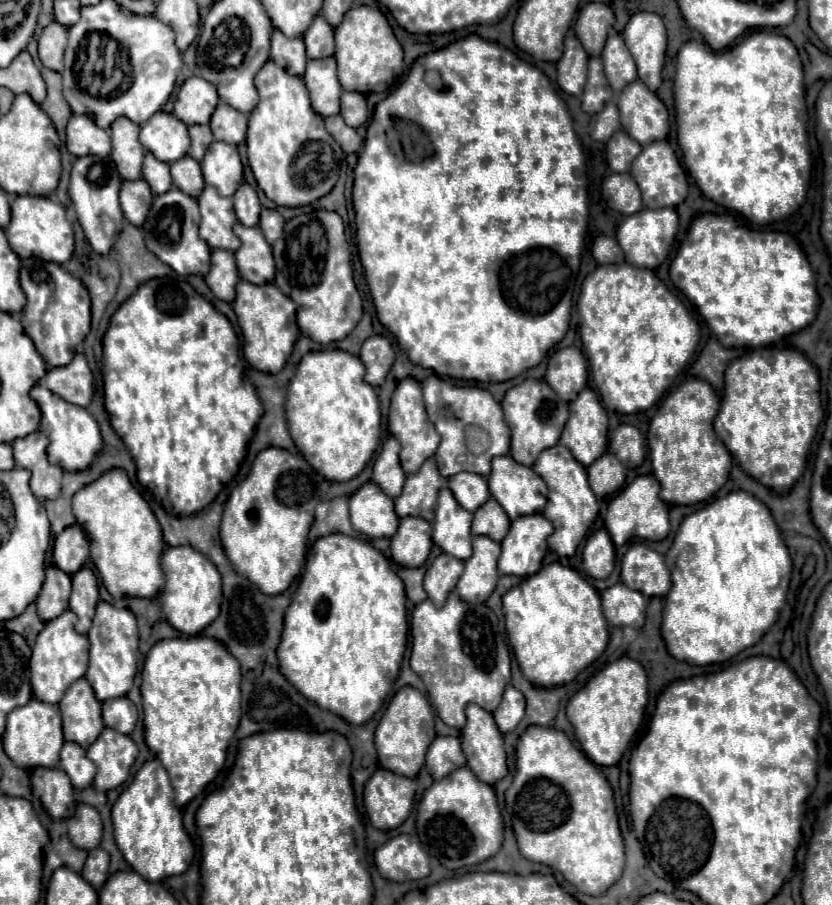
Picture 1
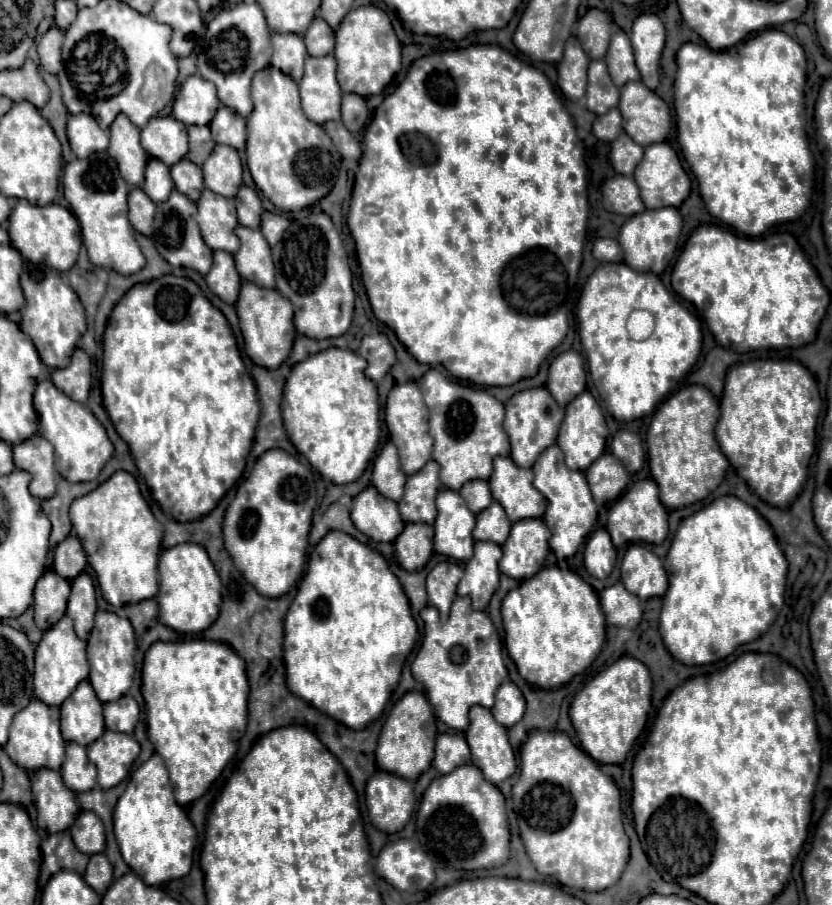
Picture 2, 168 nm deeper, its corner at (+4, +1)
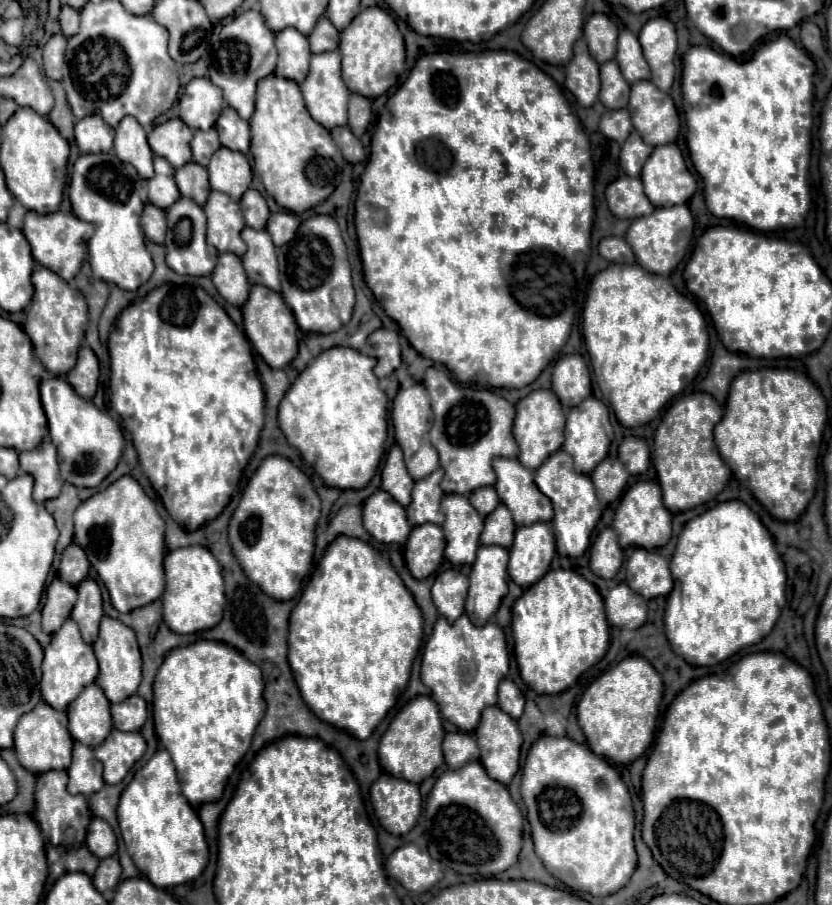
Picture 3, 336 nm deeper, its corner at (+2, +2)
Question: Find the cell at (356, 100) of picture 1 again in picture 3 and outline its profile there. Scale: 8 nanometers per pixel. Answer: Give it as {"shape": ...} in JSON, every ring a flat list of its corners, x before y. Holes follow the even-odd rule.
{"shape":[[351,94,349,98,349,128,359,138,371,122,371,100,359,94]]}

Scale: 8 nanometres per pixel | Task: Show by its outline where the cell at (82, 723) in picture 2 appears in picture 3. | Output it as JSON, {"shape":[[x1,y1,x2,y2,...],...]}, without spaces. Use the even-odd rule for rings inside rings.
{"shape":[[89,684,67,708,69,732,73,740,91,748,99,746,111,732,111,712,103,690,97,684]]}

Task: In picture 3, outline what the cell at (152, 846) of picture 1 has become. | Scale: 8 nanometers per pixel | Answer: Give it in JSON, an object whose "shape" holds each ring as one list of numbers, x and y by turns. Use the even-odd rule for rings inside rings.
{"shape":[[159,750,123,790,117,808,119,828,139,872,159,888,195,880,209,860,203,824,181,794,175,766,167,750]]}

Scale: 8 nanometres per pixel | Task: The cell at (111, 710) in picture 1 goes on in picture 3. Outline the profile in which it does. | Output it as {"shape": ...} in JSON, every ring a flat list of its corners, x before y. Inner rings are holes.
{"shape":[[131,696,127,702,111,704,111,716,113,716,113,728,123,732,135,732,141,730,145,718,147,718,147,704,141,696]]}

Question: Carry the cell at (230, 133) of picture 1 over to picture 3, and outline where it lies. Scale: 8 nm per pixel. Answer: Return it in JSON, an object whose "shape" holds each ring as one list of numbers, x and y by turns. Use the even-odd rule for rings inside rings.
{"shape":[[225,106,223,114,219,116,219,122,215,124,217,132,219,132,219,142,225,148,237,150,247,154,249,152,249,142,251,142,251,134,249,134,249,122,239,118,239,114]]}

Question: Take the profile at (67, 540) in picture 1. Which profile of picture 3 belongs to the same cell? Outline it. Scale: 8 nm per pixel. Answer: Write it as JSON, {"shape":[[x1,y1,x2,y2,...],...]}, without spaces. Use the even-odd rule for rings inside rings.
{"shape":[[77,542,69,544,61,556,59,578,67,584,77,586,87,578,87,572,89,572,89,562,87,562,87,556,83,554,83,548]]}

